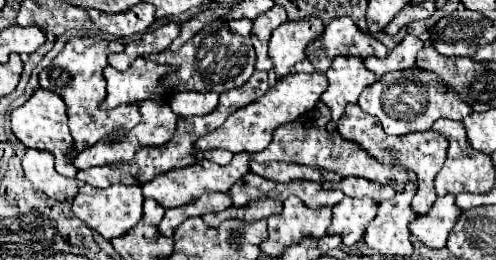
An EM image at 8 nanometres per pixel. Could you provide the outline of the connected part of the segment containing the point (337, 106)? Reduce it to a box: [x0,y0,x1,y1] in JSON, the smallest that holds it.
[321,56,377,130]

